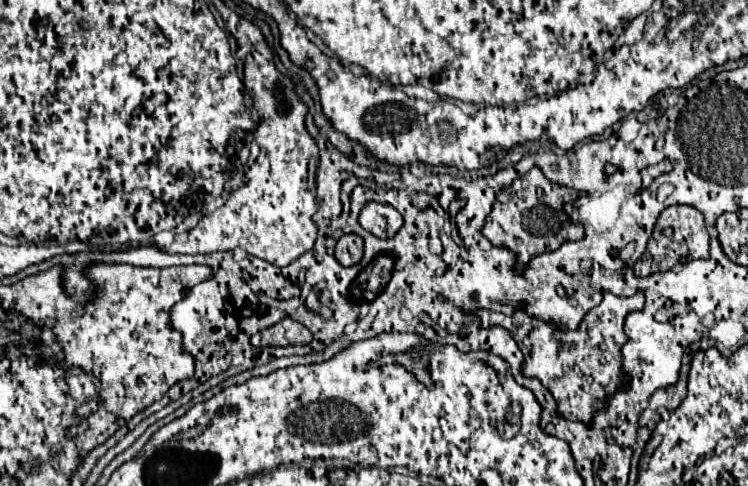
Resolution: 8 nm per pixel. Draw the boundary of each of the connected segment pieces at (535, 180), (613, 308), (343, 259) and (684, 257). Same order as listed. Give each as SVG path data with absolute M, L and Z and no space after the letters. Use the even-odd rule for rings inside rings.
M532 168L528 174L516 178L510 186L502 188L496 194L496 202L492 206L492 212L486 218L486 224L482 228L482 234L500 248L508 248L516 256L516 272L524 272L532 256L538 256L542 252L552 252L564 244L564 240L582 240L584 238L584 226L574 224L568 216L568 234L566 234L566 212L564 204L566 200L572 202L582 192L572 190L568 186L560 186L556 182L550 182L540 168Z
M604 292L604 300L588 312L578 330L564 332L546 324L542 320L530 318L524 310L516 310L512 316L496 314L490 310L480 310L482 326L504 326L512 332L520 350L524 352L524 376L538 378L558 402L558 414L568 420L578 420L584 424L592 422L596 410L606 408L606 400L612 392L626 388L626 380L620 374L622 356L620 348L628 342L624 334L624 318L632 310L640 310L644 306L642 292L630 298L618 298L610 292Z
M346 234L336 244L336 260L342 266L354 266L362 258L362 248L364 248L364 240L360 236Z
M670 206L660 214L646 252L634 264L634 276L650 276L656 272L666 272L674 268L678 262L692 262L700 258L708 258L708 232L702 214L692 206ZM666 228L670 228L674 234L664 236Z

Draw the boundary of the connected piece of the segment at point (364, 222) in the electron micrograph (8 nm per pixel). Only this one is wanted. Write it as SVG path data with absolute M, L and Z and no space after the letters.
M368 202L358 216L358 222L364 230L370 234L386 240L392 238L400 228L402 228L402 216L396 208L390 204L380 204L380 202Z

